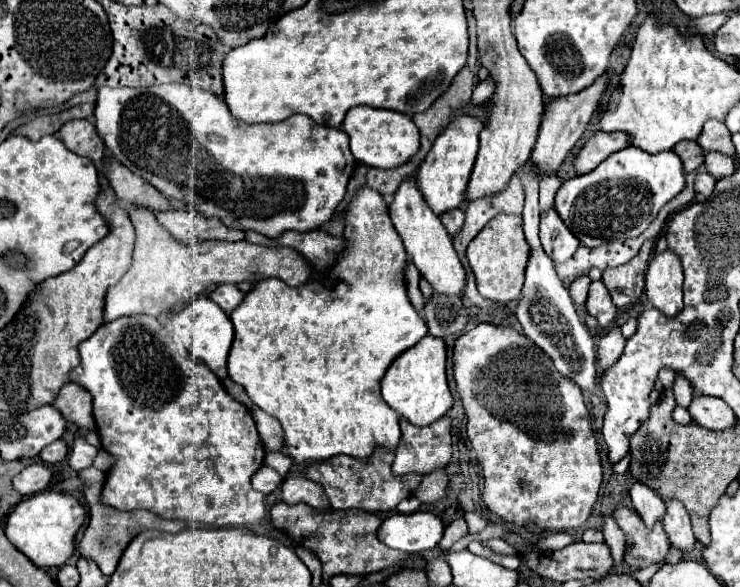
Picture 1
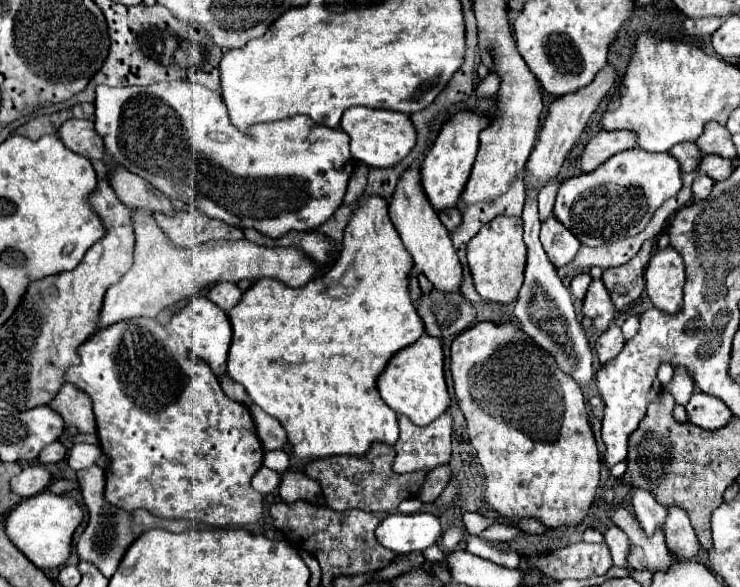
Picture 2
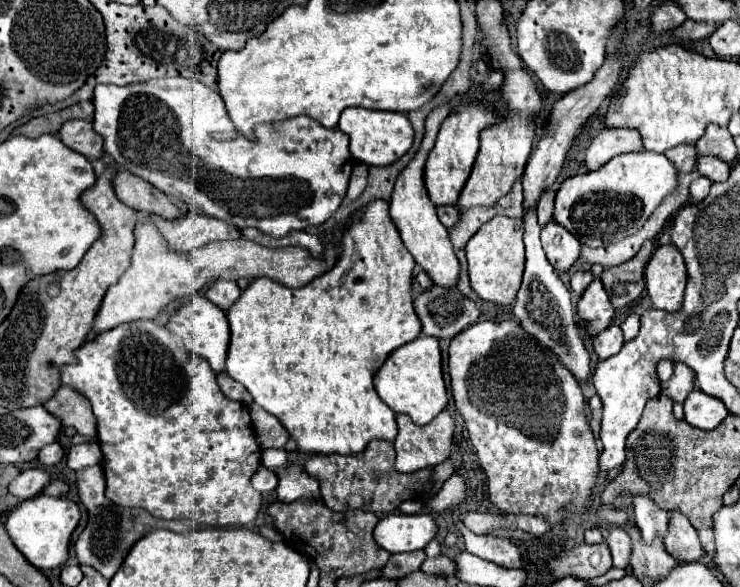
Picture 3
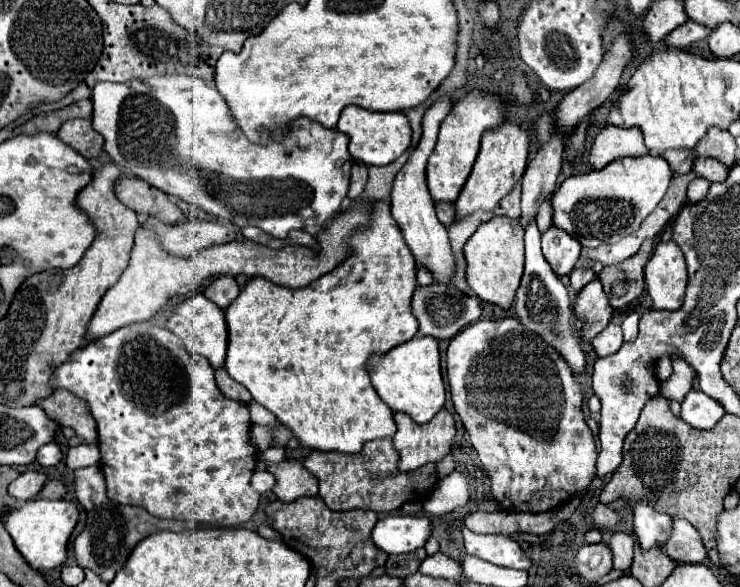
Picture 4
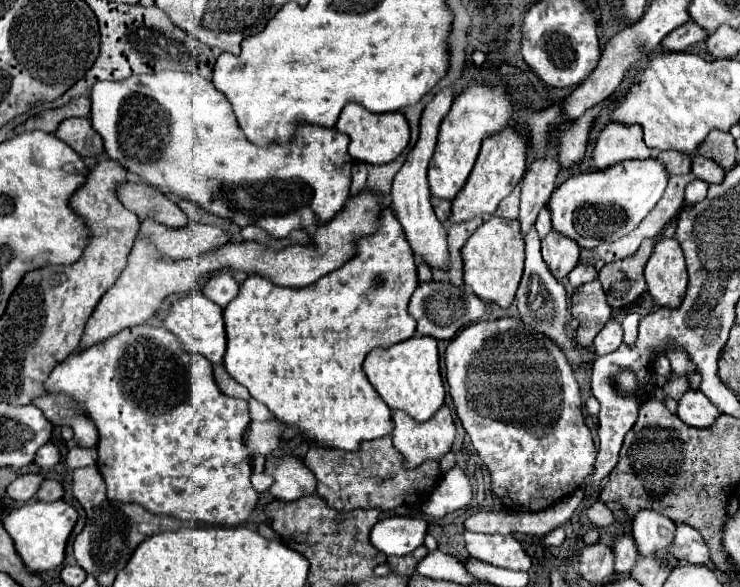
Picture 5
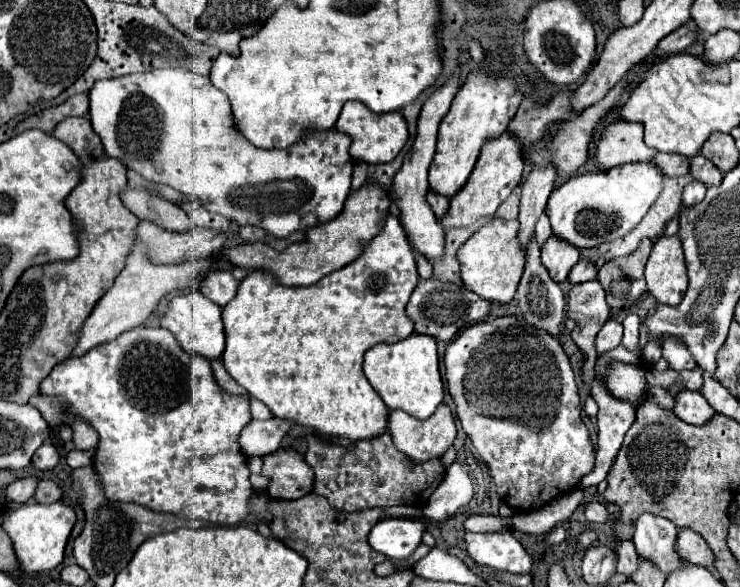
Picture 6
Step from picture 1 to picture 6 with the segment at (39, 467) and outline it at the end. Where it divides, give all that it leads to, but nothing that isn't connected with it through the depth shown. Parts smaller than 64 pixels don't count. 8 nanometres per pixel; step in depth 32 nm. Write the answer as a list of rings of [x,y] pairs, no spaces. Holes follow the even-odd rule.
[[[22,478],[22,480],[16,480],[12,484],[8,484],[6,488],[6,498],[16,502],[16,504],[24,504],[32,498],[34,490],[36,490],[36,478]]]

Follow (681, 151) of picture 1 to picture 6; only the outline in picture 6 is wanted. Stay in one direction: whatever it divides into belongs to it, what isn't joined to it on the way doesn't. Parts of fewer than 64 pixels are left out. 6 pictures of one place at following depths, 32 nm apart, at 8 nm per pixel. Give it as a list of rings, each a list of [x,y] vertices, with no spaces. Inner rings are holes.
[[[658,152],[654,156],[654,164],[660,168],[660,172],[664,176],[684,176],[690,170],[690,160],[678,156],[678,154],[662,154],[662,152]]]

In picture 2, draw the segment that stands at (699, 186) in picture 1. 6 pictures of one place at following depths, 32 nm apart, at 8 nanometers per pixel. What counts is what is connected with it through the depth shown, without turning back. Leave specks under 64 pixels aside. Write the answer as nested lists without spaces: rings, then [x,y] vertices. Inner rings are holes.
[[[700,174],[700,176],[694,180],[694,184],[692,184],[692,202],[704,200],[704,198],[710,194],[712,186],[714,186],[714,180],[708,178],[706,174]]]

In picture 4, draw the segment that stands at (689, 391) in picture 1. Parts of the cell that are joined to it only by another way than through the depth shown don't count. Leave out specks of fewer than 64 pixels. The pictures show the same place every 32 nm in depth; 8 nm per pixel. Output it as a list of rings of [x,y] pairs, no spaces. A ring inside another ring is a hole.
[[[670,356],[672,358],[672,376],[664,382],[664,392],[674,394],[674,396],[684,396],[692,388],[692,380],[696,376],[694,368],[684,362],[682,356]]]

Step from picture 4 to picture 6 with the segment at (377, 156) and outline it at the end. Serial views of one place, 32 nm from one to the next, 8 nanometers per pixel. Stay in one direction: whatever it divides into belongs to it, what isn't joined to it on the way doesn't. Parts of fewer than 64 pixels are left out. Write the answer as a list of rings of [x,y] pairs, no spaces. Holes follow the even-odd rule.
[[[346,102],[346,106],[342,108],[342,114],[336,122],[336,130],[342,132],[342,134],[348,134],[352,138],[350,156],[354,160],[362,160],[362,162],[368,162],[368,164],[384,164],[384,162],[394,160],[396,154],[404,148],[404,144],[408,140],[406,120],[400,112],[374,114],[362,102]]]

